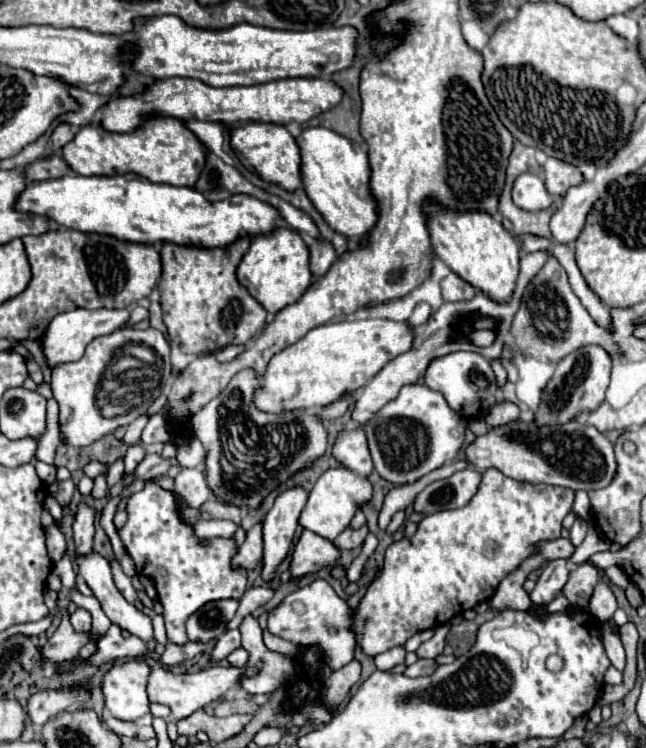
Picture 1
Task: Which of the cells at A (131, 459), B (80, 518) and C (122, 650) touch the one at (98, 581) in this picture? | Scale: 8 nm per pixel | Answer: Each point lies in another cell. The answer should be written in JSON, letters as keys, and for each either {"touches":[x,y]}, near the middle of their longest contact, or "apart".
{"A":"apart","B":{"touches":[84,556]},"C":{"touches":[139,638]}}

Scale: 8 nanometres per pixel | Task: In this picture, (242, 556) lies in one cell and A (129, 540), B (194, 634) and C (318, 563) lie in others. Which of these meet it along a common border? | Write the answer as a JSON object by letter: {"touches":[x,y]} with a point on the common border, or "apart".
{"A":{"touches":[231,565]},"B":"apart","C":"apart"}

